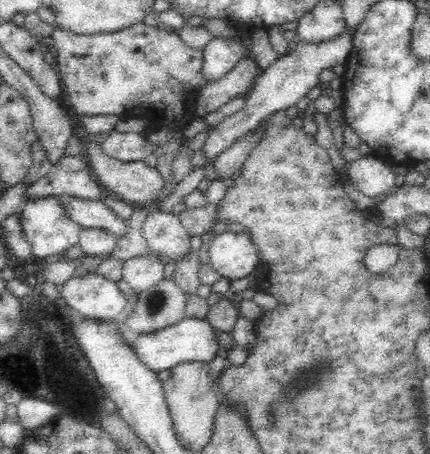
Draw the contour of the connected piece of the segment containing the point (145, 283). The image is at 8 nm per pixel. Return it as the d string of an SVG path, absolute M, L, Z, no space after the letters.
M158 254L141 255L127 259L123 263L123 281L133 288L136 294L152 288L164 279L164 265Z

